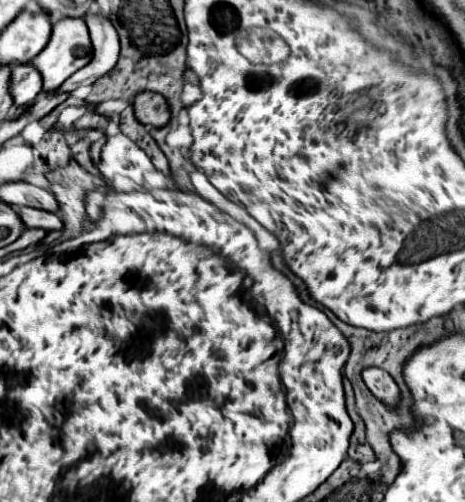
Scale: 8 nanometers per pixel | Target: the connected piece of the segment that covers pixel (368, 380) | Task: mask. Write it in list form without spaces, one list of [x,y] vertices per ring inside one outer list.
[[[365,369],[362,372],[362,378],[368,388],[376,397],[380,397],[380,401],[384,403],[384,405],[388,405],[388,407],[398,407],[400,405],[400,399],[402,399],[402,395],[400,395],[400,389],[398,389],[398,385],[396,385],[396,381],[386,373],[386,371],[382,371],[382,369]]]

